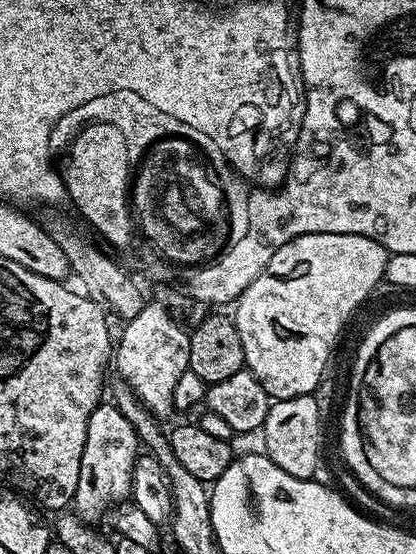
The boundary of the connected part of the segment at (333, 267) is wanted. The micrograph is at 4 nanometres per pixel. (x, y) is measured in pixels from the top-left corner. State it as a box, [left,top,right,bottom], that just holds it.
[232,233,388,401]

